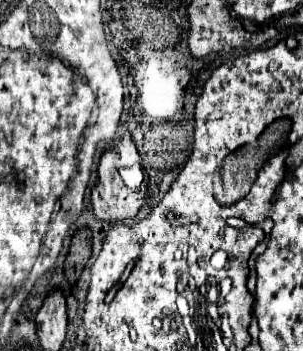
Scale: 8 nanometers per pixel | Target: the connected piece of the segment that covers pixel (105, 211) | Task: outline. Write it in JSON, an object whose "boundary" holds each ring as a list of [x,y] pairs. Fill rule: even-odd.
{"boundary":[[[124,135],[122,141],[120,141],[114,149],[110,149],[110,151],[106,151],[106,153],[102,155],[100,165],[98,165],[98,183],[96,183],[96,187],[92,189],[94,215],[96,215],[96,219],[98,219],[102,225],[110,223],[110,219],[124,219],[124,221],[126,221],[126,219],[134,219],[134,217],[138,215],[138,211],[142,209],[142,205],[144,205],[144,201],[146,201],[146,193],[128,189],[128,187],[122,183],[120,173],[118,173],[121,165],[130,166],[140,162],[140,155],[135,143],[132,143],[132,137],[130,137],[130,135]]]}

